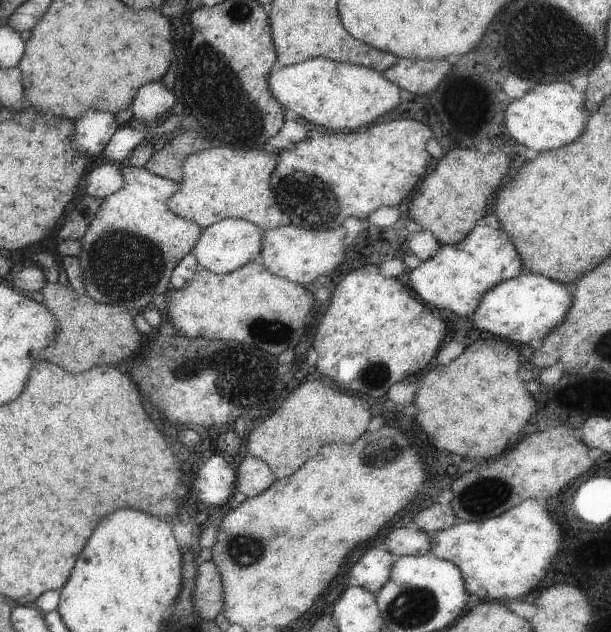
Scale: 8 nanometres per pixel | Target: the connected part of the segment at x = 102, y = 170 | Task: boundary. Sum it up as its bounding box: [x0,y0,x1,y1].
[87,160,125,199]

